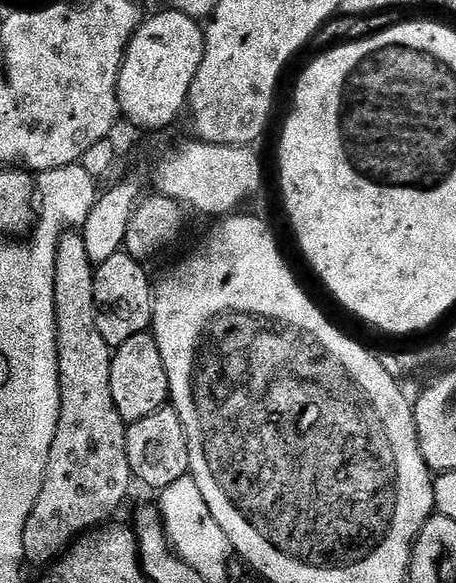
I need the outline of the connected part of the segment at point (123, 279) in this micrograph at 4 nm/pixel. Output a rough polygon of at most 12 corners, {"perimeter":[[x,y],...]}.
{"perimeter":[[125,251],[94,270],[111,350],[154,324],[147,266]]}

